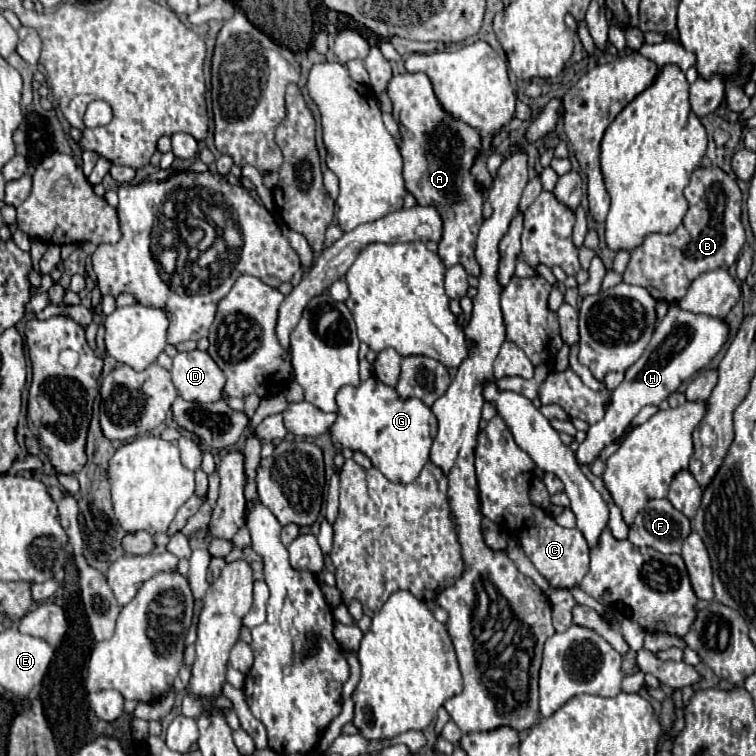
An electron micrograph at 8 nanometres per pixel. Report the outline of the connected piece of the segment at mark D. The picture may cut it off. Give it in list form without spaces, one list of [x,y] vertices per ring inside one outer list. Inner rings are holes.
[[[179,352],[173,358],[171,376],[183,400],[207,404],[223,398],[225,374],[217,370],[217,364],[207,352]]]

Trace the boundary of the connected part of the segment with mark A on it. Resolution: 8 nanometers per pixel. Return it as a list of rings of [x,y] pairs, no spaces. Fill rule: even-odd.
[[[415,72],[415,74],[397,74],[391,78],[389,86],[387,86],[387,94],[391,98],[393,104],[393,118],[399,124],[399,152],[403,156],[403,180],[405,180],[405,188],[409,194],[415,196],[419,206],[433,206],[443,220],[443,236],[439,240],[439,250],[437,254],[441,256],[441,260],[445,262],[447,268],[461,264],[467,274],[479,278],[481,276],[481,266],[477,266],[474,252],[477,240],[477,232],[483,224],[483,216],[481,216],[481,206],[483,206],[483,192],[481,186],[477,182],[477,178],[473,176],[471,168],[481,152],[481,134],[477,130],[473,130],[469,124],[465,122],[457,122],[437,100],[433,84],[429,80],[429,76],[425,72]]]

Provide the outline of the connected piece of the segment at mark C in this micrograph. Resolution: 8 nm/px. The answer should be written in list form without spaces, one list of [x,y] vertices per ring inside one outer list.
[[[501,416],[489,420],[487,428],[479,434],[475,448],[475,470],[481,490],[481,512],[501,528],[512,530],[521,542],[522,550],[539,574],[557,588],[573,588],[589,572],[589,544],[577,528],[561,528],[552,516],[538,506],[531,504],[529,486],[535,470],[535,462],[523,452]]]

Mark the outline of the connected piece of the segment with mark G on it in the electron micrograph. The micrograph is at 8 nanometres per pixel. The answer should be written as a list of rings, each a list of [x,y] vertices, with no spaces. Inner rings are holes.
[[[375,376],[363,380],[359,386],[343,386],[337,392],[337,406],[337,420],[329,430],[331,442],[337,452],[343,452],[347,448],[353,452],[363,452],[373,462],[373,468],[377,468],[385,478],[397,484],[409,484],[419,476],[423,466],[429,462],[429,450],[433,438],[437,436],[437,418],[431,408],[427,408],[419,398],[403,400],[393,386],[385,386]]]

